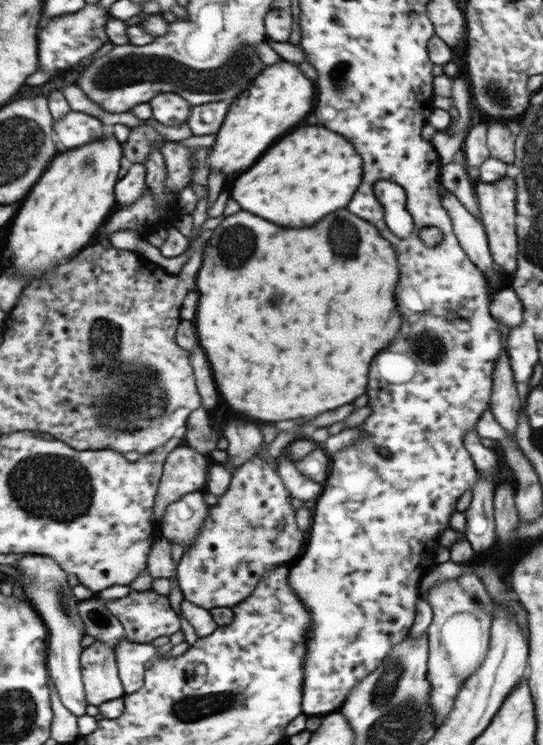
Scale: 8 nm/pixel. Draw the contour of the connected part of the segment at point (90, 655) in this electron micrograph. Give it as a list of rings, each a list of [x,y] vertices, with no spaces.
[[[96,641],[86,648],[83,668],[90,704],[100,707],[112,700],[123,698],[124,682],[120,678],[117,652],[112,645]]]

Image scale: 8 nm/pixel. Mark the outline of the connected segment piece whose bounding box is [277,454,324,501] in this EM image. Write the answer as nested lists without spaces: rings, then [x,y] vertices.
[[[282,454],[278,458],[278,470],[281,474],[281,478],[285,482],[286,488],[294,498],[298,498],[303,501],[314,500],[318,498],[321,492],[324,490],[324,484],[315,480],[310,480],[305,474],[302,474],[298,470],[294,461],[289,460],[285,454]]]

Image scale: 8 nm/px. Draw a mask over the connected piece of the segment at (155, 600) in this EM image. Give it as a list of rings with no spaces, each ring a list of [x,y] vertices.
[[[152,589],[132,591],[120,599],[108,600],[108,608],[118,616],[124,628],[125,638],[135,643],[151,643],[160,636],[172,636],[180,631],[180,617],[170,606],[168,596]]]

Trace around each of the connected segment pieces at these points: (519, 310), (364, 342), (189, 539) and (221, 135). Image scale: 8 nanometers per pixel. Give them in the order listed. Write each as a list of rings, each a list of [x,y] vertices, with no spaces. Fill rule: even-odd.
[[[510,286],[500,288],[492,294],[490,314],[494,316],[494,320],[510,326],[511,329],[520,326],[523,322],[523,312],[524,306],[522,306],[518,294]]]
[[[346,208],[342,212],[336,212],[334,216],[326,216],[322,224],[314,224],[314,228],[302,228],[302,230],[288,230],[280,228],[272,222],[266,222],[260,216],[254,216],[250,212],[238,212],[234,216],[228,216],[220,222],[220,226],[214,229],[212,238],[209,238],[203,248],[203,261],[198,276],[196,277],[196,292],[199,294],[198,306],[194,318],[194,325],[197,332],[199,344],[204,344],[204,352],[208,356],[210,368],[214,370],[214,380],[216,388],[224,402],[234,410],[242,412],[252,418],[268,420],[268,422],[280,422],[280,420],[292,420],[292,418],[312,418],[322,412],[334,410],[340,404],[350,404],[358,396],[366,392],[366,382],[368,382],[368,368],[372,364],[372,358],[386,348],[398,328],[400,328],[400,312],[396,308],[394,300],[394,288],[398,282],[398,264],[396,264],[396,250],[386,242],[378,230],[348,212]]]
[[[205,491],[190,492],[169,504],[161,520],[160,535],[184,549],[196,543],[211,508],[204,496]]]
[[[283,59],[267,66],[256,76],[253,84],[236,99],[229,101],[229,109],[216,133],[216,141],[208,150],[209,172],[220,172],[227,178],[246,172],[280,136],[296,128],[312,108],[312,82],[292,62]]]

